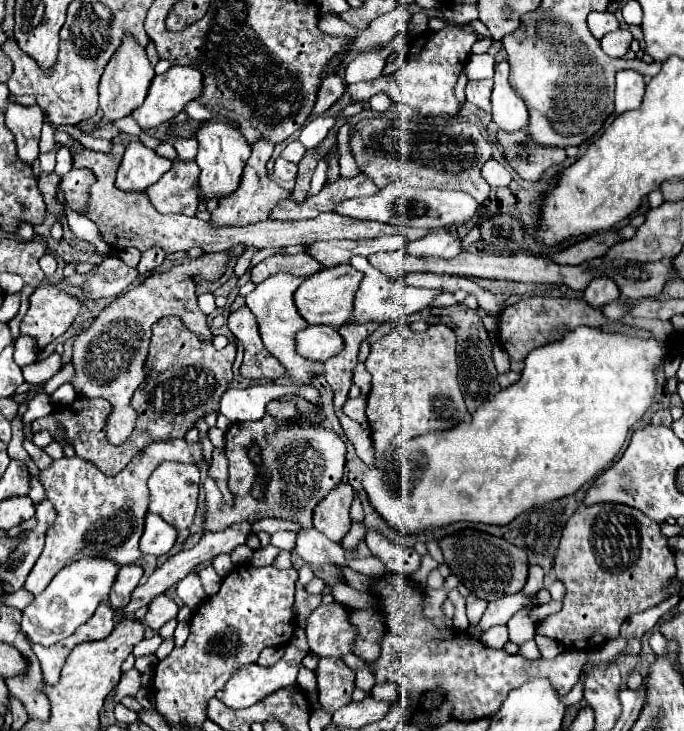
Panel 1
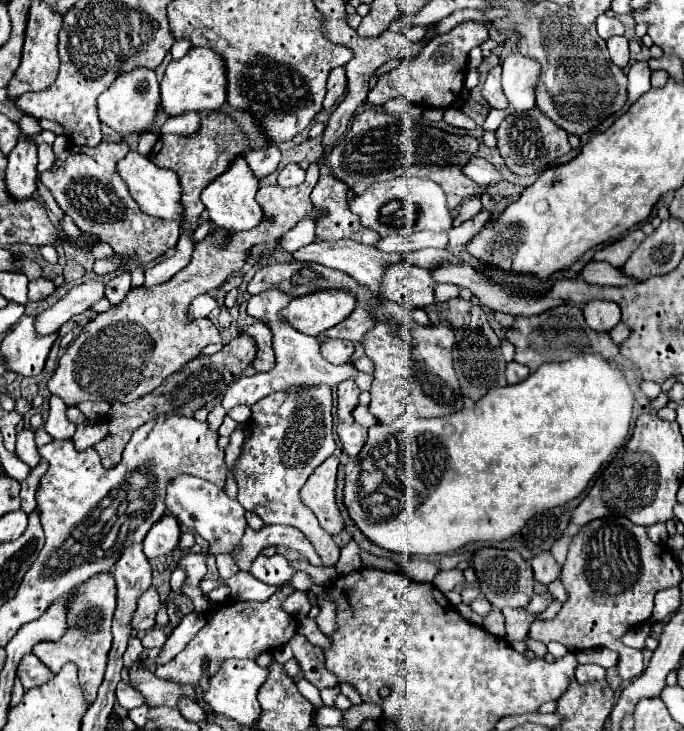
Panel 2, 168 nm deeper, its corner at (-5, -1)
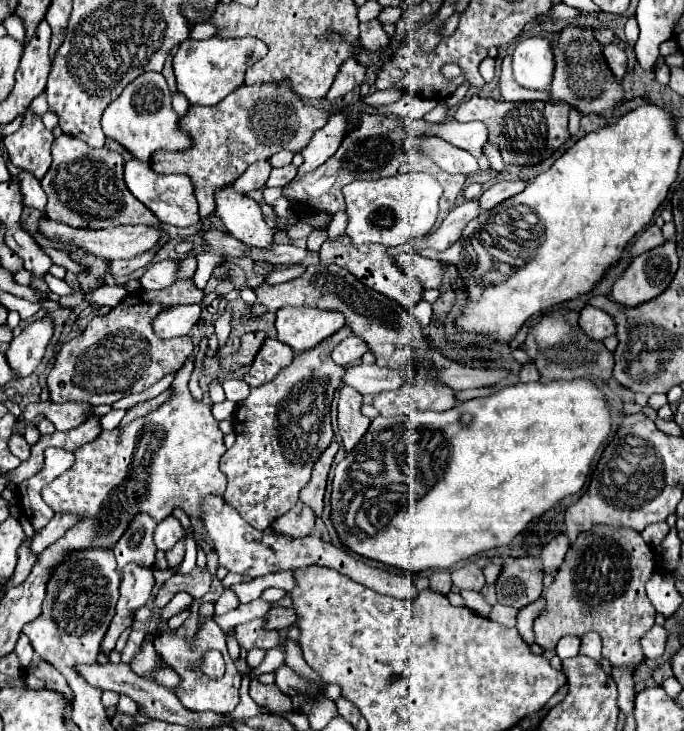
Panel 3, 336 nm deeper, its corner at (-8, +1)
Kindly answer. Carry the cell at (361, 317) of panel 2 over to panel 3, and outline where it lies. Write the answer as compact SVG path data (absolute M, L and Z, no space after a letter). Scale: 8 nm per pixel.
M344 325L332 337L320 341L320 345L298 353L292 365L280 371L274 381L252 389L248 401L242 401L234 415L236 443L220 459L220 469L228 477L228 489L224 491L224 499L234 505L244 521L248 521L258 531L266 531L276 517L288 513L300 501L300 491L308 485L314 463L334 441L334 431L330 425L330 403L336 387L342 381L344 367L332 363L330 353L348 335L352 335L352 331L348 329L348 325Z

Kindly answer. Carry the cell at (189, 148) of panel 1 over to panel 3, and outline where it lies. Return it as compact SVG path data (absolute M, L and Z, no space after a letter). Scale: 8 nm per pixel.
M174 93L172 97L172 107L176 111L176 115L182 119L184 115L188 115L188 109L190 109L190 103L186 97L180 97L180 93Z

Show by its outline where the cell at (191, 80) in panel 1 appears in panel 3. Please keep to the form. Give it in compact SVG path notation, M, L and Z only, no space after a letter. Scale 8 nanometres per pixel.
M212 37L204 41L186 39L178 47L178 53L172 59L176 89L192 105L216 105L244 83L246 69L254 61L264 57L264 53L266 53L266 45L260 43L256 37L234 37L234 39Z

